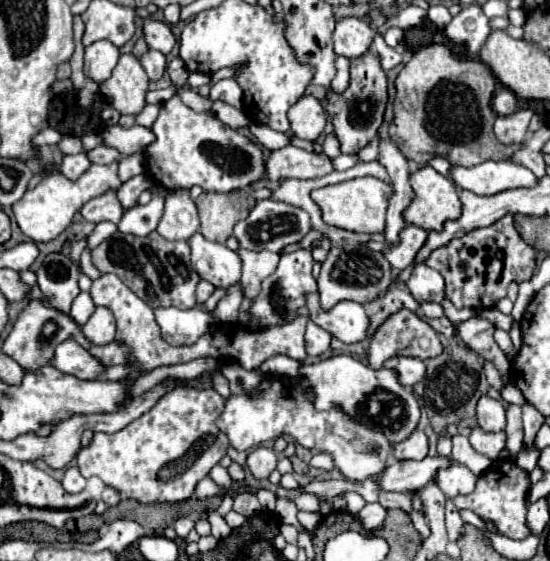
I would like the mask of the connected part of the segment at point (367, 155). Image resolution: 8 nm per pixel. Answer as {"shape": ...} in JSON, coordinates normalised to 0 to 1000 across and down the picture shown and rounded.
{"shape":[[[689,242],[678,246],[678,250],[653,271],[653,282],[656,282],[660,289],[675,289],[675,285],[685,282],[685,275],[689,275]]]}

